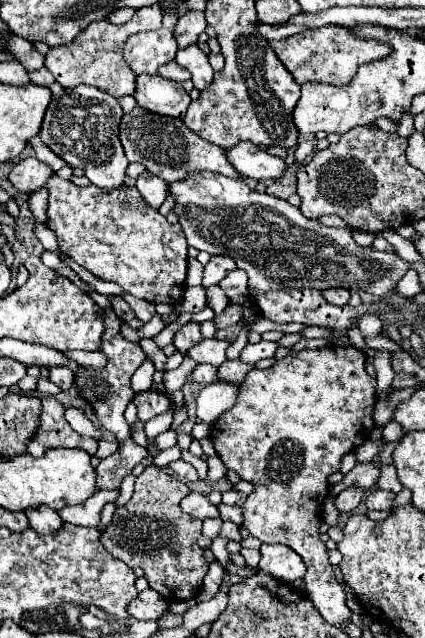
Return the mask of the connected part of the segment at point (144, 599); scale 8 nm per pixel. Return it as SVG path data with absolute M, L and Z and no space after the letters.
M144 590L140 592L128 606L128 614L136 620L158 620L164 610L168 608L168 600L164 600L156 590Z

